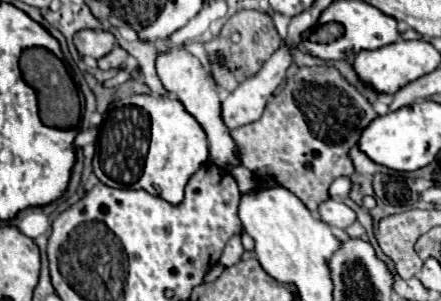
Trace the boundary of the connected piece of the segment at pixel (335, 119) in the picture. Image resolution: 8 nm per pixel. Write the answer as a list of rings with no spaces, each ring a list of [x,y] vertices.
[[[297,68],[285,88],[267,102],[263,116],[231,132],[241,150],[241,164],[251,172],[273,176],[307,208],[317,208],[335,178],[353,172],[347,156],[361,130],[375,118],[371,104],[347,84],[335,68]]]

